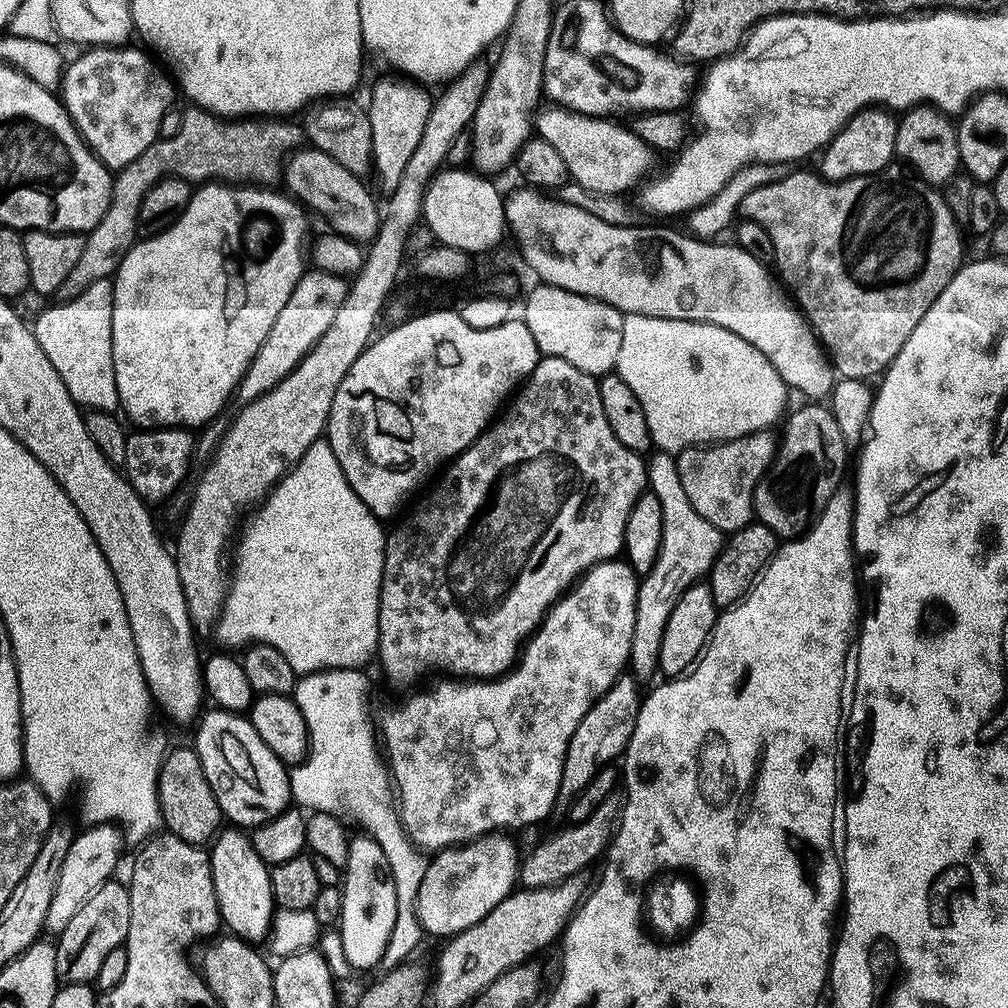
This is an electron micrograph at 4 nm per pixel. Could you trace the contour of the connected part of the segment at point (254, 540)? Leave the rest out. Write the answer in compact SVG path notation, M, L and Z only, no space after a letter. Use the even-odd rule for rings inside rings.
M317 442L313 445L296 463L296 467L269 491L260 510L261 512L244 528L244 537L241 538L240 549L236 552L236 573L234 571L231 573L224 611L215 625L214 636L217 636L228 650L236 650L232 648L244 650L257 644L268 644L271 648L277 648L286 658L286 662L294 666L297 674L331 672L334 668L360 670L368 666L364 664L370 663L371 660L373 663L374 653L380 647L380 591L384 581L384 553L388 550L385 525L364 505L362 498L354 494L338 458L334 458L331 446L326 442Z

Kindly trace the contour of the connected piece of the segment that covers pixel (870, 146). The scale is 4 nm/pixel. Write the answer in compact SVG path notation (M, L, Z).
M875 107L860 112L832 139L832 143L823 149L819 157L819 175L826 180L839 182L859 176L876 176L885 168L893 167L897 159L896 135L899 129L897 117L891 111Z

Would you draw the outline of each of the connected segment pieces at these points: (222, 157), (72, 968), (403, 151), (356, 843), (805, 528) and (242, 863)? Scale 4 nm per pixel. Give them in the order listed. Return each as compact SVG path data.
M192 106L189 109L180 120L180 129L169 140L157 140L138 162L115 177L110 210L106 210L106 218L98 222L96 229L87 233L82 258L78 266L74 266L74 274L66 278L59 290L61 301L76 300L90 290L94 282L115 277L128 251L138 243L136 232L141 231L140 211L154 186L164 180L185 180L193 186L213 182L229 186L276 186L284 175L286 157L296 152L306 140L303 127L284 118L225 120L203 108Z
M109 882L82 906L82 911L74 917L74 922L66 926L66 930L59 933L56 944L56 957L60 967L61 977L66 978L67 983L83 984L86 976L80 973L80 968L87 964L95 965L105 957L105 953L112 949L123 949L128 942L130 934L130 894L125 885Z
M392 80L378 81L372 92L372 105L368 104L366 108L370 125L373 126L374 172L380 175L380 184L388 194L395 190L402 174L406 174L406 166L410 166L410 158L414 158L414 150L418 150L422 142L426 122L434 107L433 97L428 97L423 87L412 82L404 83L408 84L395 84Z
M353 835L350 840L352 852L348 856L348 877L342 883L343 908L338 923L345 956L356 970L381 963L394 934L394 922L398 922L398 894L386 854L382 854L378 842L371 836L359 835Z
M812 404L809 408L800 408L792 417L789 415L787 417L786 423L783 425L784 437L781 435L778 440L778 451L776 453L776 460L772 463L772 467L768 469L766 475L764 475L764 481L758 486L756 491L756 502L754 505L754 516L759 523L767 526L770 530L774 530L774 534L781 541L791 542L793 540L799 540L805 532L811 532L813 524L820 519L820 515L826 510L826 506L830 506L830 498L834 498L836 492L841 491L842 485L840 484L844 480L844 475L850 472L850 464L848 468L848 451L850 451L850 445L848 439L842 434L842 426L838 426L838 422L834 418L831 407L824 406L824 408L819 408L818 405Z
M221 831L210 848L214 886L220 903L220 919L231 935L249 942L267 941L273 931L278 905L272 892L272 873L243 831Z

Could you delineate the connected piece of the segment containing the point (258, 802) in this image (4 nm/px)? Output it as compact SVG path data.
M212 710L212 713L208 717L206 716L199 721L200 733L196 736L194 747L197 755L200 756L201 766L205 770L205 776L213 794L220 803L223 815L229 821L232 819L236 823L233 825L244 830L256 830L271 823L272 820L278 819L280 815L288 811L292 800L292 782L289 769L272 753L270 746L266 746L266 742L262 742L258 730L254 730L251 719L247 715Z

